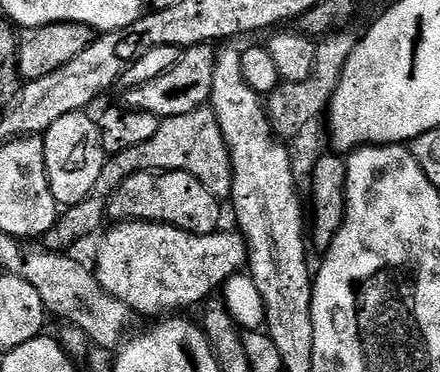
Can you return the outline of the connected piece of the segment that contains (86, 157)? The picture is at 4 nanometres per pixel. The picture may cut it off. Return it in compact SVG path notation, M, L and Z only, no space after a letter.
M85 112L64 114L43 133L45 168L49 189L61 207L74 207L90 196L103 172L108 156L104 152L97 121Z

